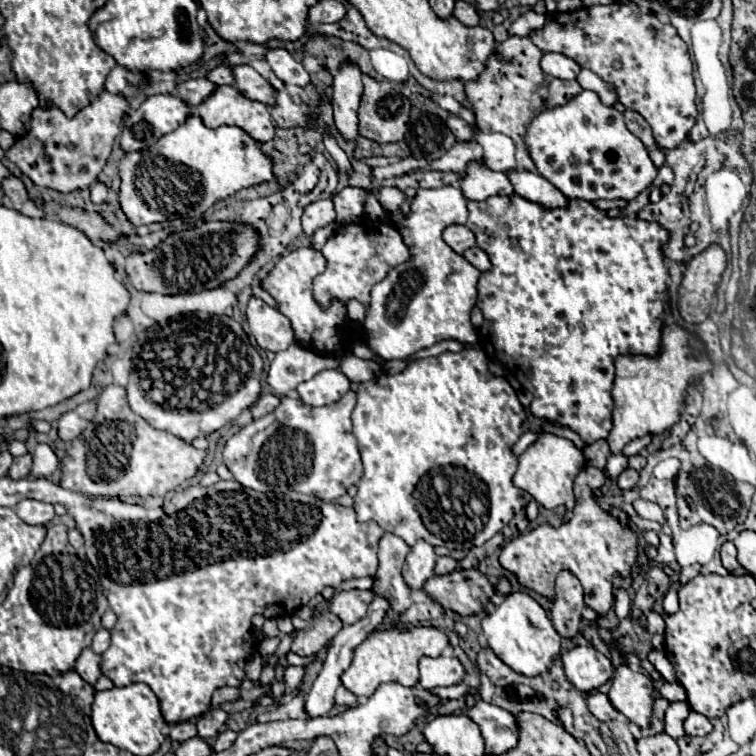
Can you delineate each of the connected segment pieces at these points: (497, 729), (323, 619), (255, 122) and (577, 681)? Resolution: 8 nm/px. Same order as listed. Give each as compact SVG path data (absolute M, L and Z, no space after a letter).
M479 700L475 706L465 706L463 714L479 724L485 738L485 754L503 754L517 746L515 716L511 712Z
M321 612L313 616L303 630L299 630L297 638L291 644L291 650L299 656L317 654L323 646L331 642L331 638L341 630L341 620L331 612Z
M219 86L205 104L197 106L197 112L209 128L223 124L239 126L257 142L267 142L275 136L275 126L267 106L245 98L233 86Z
M577 646L561 654L561 660L565 678L579 692L589 692L603 686L613 674L611 660L597 652L593 646Z

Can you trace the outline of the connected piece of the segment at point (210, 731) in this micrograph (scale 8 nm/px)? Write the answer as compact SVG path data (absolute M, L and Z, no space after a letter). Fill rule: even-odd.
M211 708L207 710L199 720L197 720L197 730L199 730L199 736L201 738L213 738L217 736L223 726L225 726L225 720L227 720L227 712L223 712L221 708Z

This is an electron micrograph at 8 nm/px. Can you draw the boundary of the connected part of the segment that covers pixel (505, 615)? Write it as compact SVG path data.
M511 592L503 598L503 602L481 620L483 636L487 638L489 648L501 658L509 668L525 676L545 674L553 658L559 654L561 638L555 632L547 612L525 592Z

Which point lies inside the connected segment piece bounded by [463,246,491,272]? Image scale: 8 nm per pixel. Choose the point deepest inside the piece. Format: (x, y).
(476, 256)

